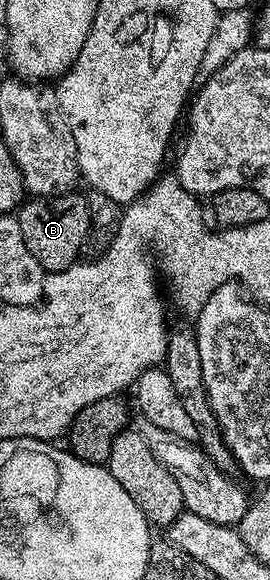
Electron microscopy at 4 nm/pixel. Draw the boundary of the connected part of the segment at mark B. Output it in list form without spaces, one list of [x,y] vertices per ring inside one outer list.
[[[80,193],[59,194],[55,198],[30,197],[16,211],[19,232],[23,232],[23,244],[39,260],[46,272],[65,270],[82,257],[85,237],[89,231],[89,209]]]

